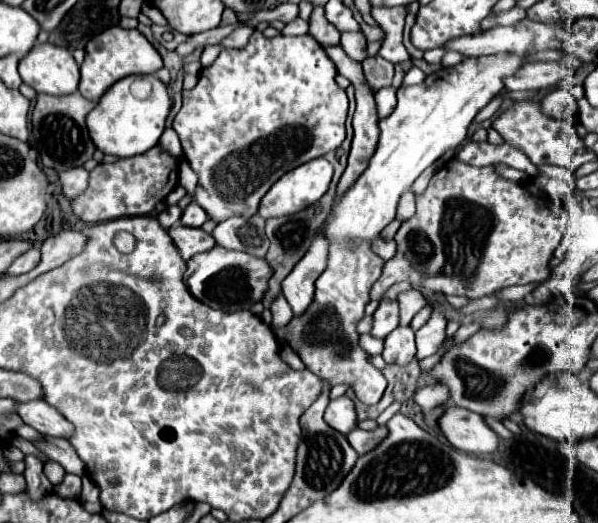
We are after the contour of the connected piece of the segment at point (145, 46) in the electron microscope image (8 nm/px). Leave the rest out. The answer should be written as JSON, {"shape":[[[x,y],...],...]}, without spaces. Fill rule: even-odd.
{"shape":[[[110,27],[108,31],[92,37],[86,43],[86,57],[80,65],[80,85],[78,91],[90,99],[98,101],[110,85],[114,85],[118,79],[126,75],[142,75],[142,73],[154,73],[162,67],[162,57],[158,51],[148,43],[148,39],[138,29],[122,29],[122,27]]]}

